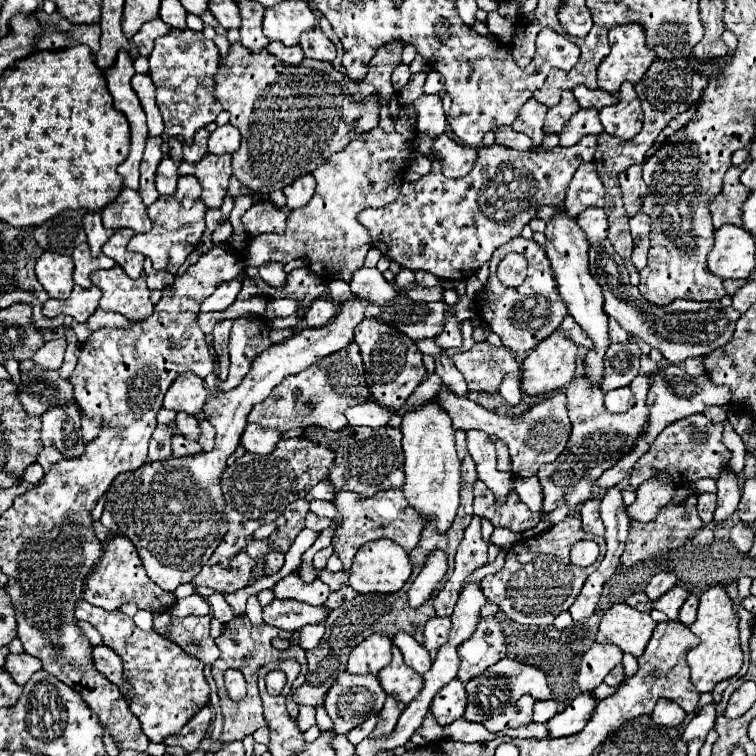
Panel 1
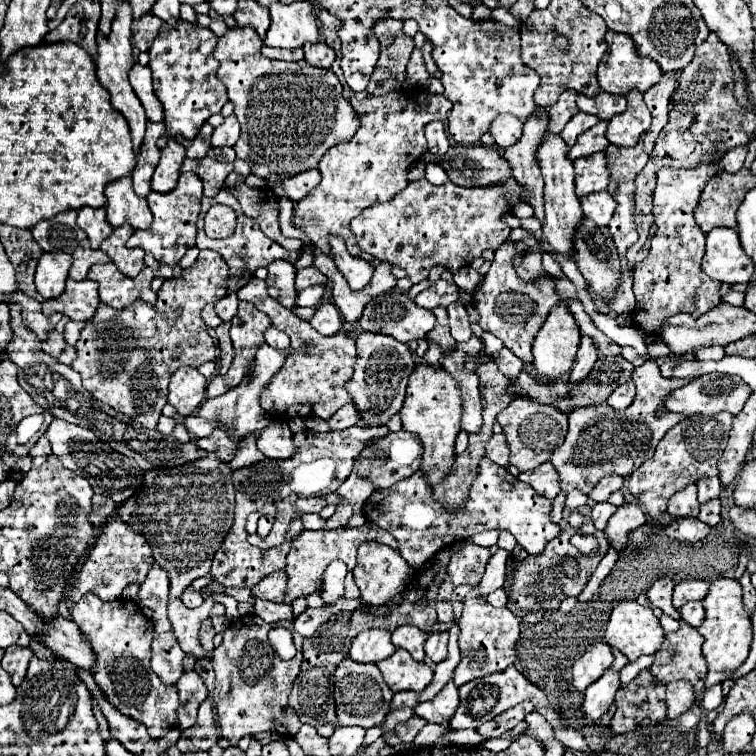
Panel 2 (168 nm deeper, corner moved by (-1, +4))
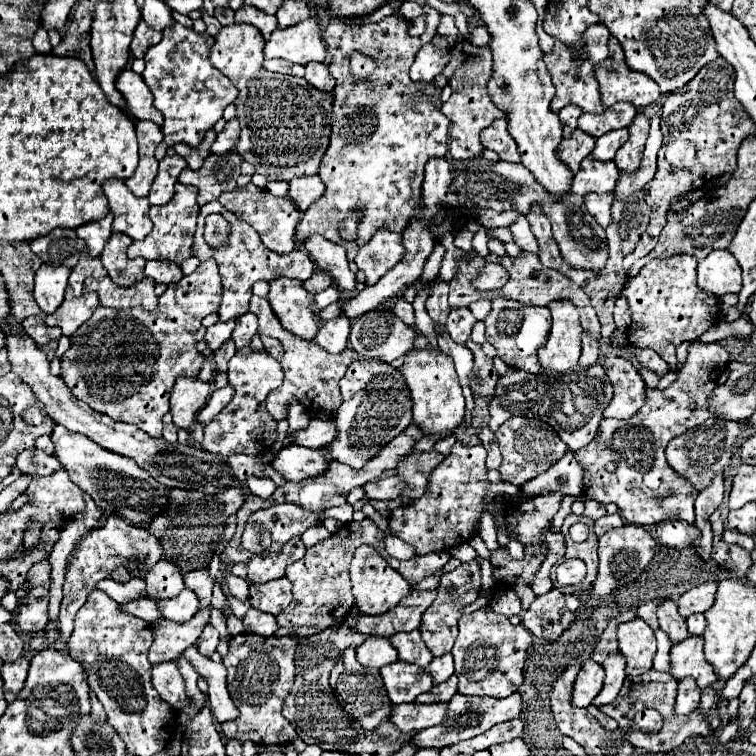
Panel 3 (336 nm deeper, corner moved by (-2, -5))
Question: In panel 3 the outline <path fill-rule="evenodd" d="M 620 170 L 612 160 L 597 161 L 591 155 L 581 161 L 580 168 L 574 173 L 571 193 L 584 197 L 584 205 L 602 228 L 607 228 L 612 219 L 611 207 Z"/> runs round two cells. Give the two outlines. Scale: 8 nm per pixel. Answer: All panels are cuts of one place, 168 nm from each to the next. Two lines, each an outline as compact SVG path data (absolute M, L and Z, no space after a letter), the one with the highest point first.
M591 155L581 161L580 168L574 173L571 193L584 197L591 193L612 194L620 170L612 160L597 161Z
M591 193L588 196L584 196L584 205L587 213L591 214L595 221L604 229L613 222L611 212L613 201L612 194Z

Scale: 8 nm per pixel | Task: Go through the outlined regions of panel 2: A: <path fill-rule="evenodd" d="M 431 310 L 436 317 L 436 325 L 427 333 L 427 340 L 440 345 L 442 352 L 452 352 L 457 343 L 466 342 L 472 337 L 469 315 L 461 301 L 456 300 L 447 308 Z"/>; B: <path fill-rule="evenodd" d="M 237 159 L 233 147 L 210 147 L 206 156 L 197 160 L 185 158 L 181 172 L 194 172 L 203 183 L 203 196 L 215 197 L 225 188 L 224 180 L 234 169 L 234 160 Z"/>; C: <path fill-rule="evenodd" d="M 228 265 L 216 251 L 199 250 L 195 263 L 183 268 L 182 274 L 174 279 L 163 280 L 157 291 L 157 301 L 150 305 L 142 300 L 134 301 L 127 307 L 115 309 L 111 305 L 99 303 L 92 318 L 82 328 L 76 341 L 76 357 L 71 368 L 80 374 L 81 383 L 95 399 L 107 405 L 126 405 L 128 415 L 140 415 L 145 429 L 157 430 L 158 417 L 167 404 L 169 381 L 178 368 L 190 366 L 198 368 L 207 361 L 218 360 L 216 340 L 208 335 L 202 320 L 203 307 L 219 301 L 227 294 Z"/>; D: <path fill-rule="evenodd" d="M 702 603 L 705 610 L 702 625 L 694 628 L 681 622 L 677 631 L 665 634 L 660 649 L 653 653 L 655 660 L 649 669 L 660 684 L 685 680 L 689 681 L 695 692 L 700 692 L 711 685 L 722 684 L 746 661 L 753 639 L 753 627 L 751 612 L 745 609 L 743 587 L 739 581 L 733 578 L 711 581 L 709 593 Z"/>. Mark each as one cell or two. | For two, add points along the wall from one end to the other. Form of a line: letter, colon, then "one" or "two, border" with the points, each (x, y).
A: two, border (447, 308), (449, 332), (457, 342)
B: one
C: one
D: two, border (697, 627), (703, 638), (700, 649), (707, 667), (705, 687)

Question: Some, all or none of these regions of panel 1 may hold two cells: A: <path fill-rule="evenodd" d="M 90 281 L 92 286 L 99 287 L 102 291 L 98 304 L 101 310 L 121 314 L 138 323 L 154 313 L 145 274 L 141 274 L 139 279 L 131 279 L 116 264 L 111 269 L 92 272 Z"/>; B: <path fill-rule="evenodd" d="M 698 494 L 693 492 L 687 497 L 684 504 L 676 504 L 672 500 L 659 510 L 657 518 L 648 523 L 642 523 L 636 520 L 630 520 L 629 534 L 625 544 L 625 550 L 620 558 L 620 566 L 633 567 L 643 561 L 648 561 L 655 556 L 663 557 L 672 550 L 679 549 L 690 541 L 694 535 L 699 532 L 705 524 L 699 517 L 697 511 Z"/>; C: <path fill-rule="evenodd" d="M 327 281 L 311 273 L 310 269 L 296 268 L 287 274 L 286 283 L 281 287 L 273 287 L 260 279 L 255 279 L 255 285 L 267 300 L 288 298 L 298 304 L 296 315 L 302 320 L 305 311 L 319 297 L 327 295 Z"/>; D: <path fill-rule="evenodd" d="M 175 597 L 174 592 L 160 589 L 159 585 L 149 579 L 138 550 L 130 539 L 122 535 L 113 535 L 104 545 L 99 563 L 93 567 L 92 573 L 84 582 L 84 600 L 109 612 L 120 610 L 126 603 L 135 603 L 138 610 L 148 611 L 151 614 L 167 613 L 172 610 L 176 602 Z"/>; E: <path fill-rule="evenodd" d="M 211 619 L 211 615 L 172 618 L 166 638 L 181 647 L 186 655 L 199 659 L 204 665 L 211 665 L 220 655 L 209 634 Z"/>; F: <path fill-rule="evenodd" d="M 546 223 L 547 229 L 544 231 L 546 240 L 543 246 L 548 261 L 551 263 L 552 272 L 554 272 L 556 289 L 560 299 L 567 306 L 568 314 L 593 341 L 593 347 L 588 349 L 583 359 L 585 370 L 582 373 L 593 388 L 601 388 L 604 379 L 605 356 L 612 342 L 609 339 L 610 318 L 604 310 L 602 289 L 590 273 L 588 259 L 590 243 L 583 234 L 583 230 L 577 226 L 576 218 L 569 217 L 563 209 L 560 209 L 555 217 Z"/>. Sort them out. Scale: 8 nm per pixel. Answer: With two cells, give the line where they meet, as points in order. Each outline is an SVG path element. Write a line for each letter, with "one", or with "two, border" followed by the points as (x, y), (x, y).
A: one
B: one
C: one
D: one
E: one
F: one

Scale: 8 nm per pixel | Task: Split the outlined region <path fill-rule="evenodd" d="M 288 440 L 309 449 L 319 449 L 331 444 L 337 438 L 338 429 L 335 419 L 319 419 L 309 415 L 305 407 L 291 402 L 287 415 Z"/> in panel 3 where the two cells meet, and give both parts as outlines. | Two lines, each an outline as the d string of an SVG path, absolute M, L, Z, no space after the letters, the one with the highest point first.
M291 402L289 412L287 415L288 428L288 440L291 441L296 437L296 433L300 433L300 430L305 430L306 426L309 426L309 422L312 420L313 415L309 415L305 411L305 407L297 403Z
M313 415L309 426L306 426L305 430L300 430L300 433L296 433L296 437L290 442L309 449L319 449L331 444L337 438L337 434L335 419L319 419Z

